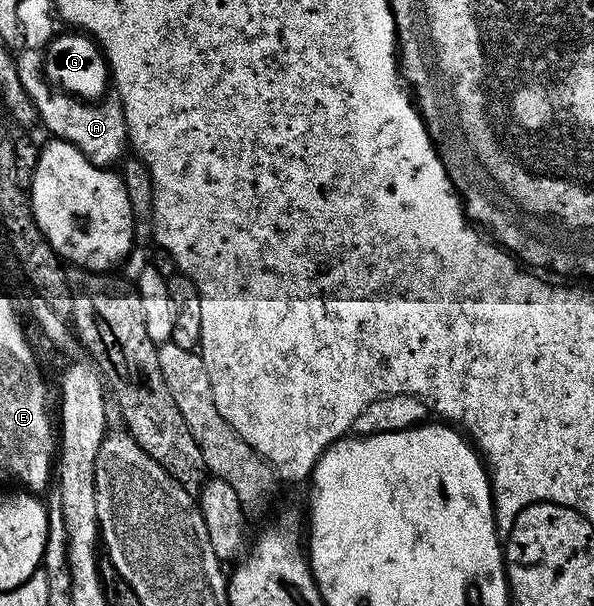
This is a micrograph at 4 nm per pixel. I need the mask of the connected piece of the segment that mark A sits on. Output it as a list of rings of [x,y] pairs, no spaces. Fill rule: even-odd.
[[[52,26],[42,33],[28,28],[25,32],[27,31],[26,36],[30,39],[30,48],[17,53],[17,67],[24,90],[30,95],[41,126],[43,124],[51,132],[51,137],[67,140],[69,144],[76,146],[76,150],[90,159],[92,166],[109,169],[121,158],[122,151],[128,148],[126,115],[122,109],[120,90],[114,86],[114,78],[98,82],[98,96],[84,96],[76,90],[66,88],[48,74],[50,52],[58,44],[60,27]]]

